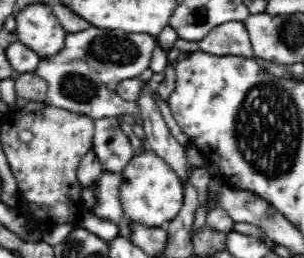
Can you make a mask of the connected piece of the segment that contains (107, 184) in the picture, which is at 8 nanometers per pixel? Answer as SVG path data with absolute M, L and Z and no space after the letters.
M103 171L97 180L96 202L91 212L102 219L108 219L119 226L118 235L131 241L129 224L132 220L125 215L121 205L120 190L122 175L120 172Z

